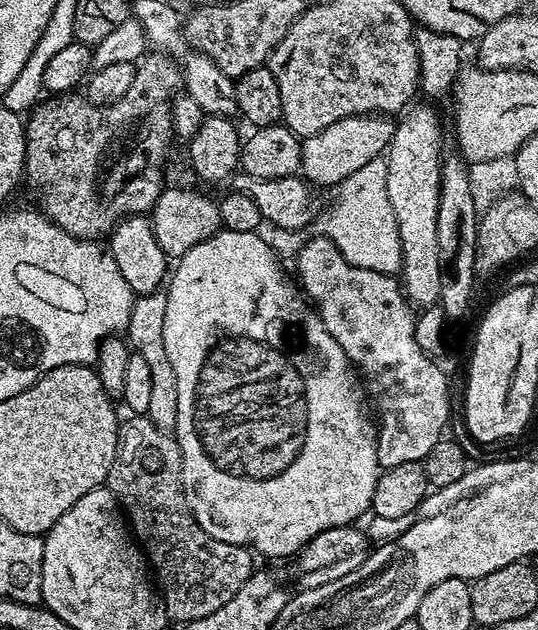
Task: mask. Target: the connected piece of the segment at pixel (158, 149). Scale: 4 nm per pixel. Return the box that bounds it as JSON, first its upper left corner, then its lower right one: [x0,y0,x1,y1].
[24,52,183,240]

